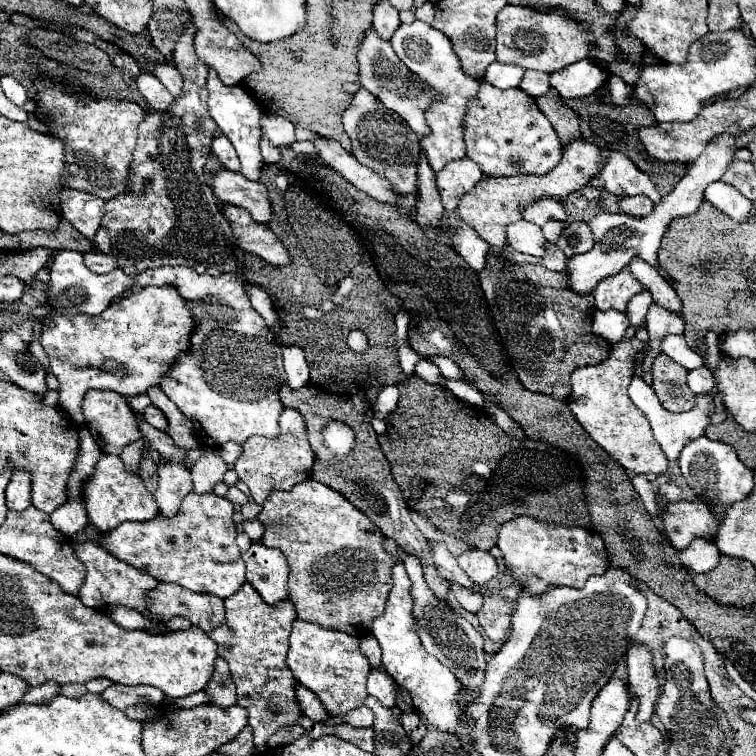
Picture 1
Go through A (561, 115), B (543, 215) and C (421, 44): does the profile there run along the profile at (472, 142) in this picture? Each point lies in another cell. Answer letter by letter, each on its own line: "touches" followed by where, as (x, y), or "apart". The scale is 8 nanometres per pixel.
A: touches (548, 120)
B: apart
C: touches (464, 119)

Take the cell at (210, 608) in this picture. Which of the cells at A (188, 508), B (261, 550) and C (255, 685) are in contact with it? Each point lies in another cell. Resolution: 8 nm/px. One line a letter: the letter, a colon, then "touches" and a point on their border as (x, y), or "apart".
A: touches (192, 590)
B: apart
C: touches (224, 617)

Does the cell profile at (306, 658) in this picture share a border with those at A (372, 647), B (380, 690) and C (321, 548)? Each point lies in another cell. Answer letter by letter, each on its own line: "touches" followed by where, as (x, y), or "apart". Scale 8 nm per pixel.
A: touches (362, 652)
B: touches (366, 681)
C: touches (328, 628)

